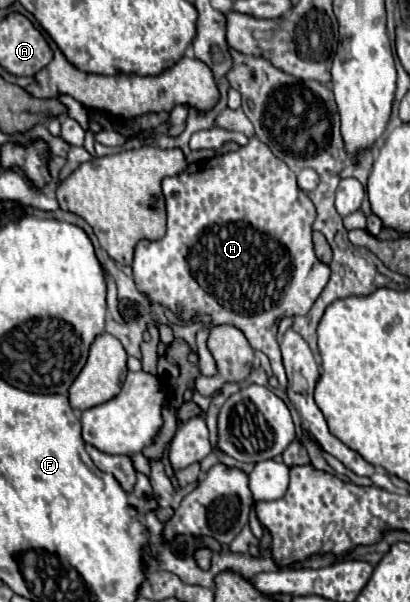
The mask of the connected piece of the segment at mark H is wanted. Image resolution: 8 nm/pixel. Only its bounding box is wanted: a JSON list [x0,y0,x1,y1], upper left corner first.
[132,136,330,390]

